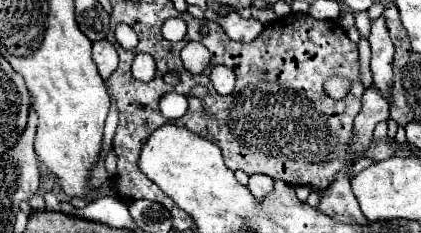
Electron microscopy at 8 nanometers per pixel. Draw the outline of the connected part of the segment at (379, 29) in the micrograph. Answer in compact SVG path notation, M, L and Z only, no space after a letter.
M378 17L370 25L370 47L372 47L372 59L370 59L370 69L374 75L374 85L382 91L382 95L388 99L390 93L390 83L392 83L392 55L394 55L394 45L392 39L386 31L386 19Z

